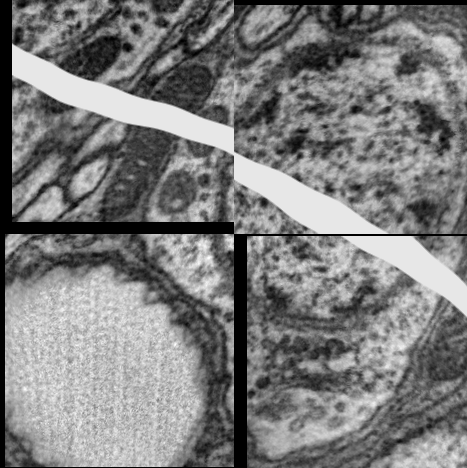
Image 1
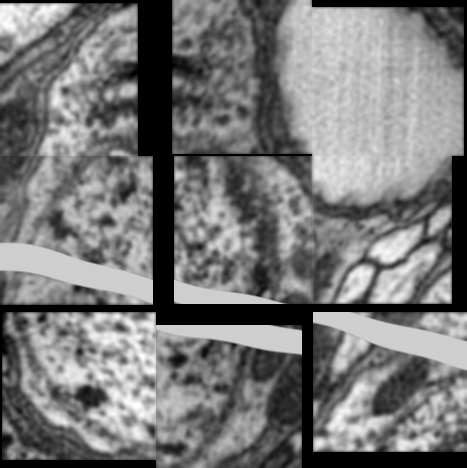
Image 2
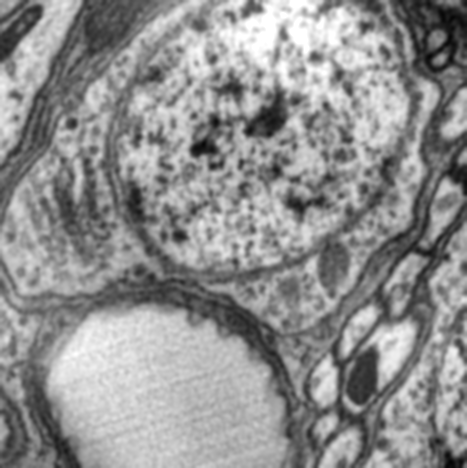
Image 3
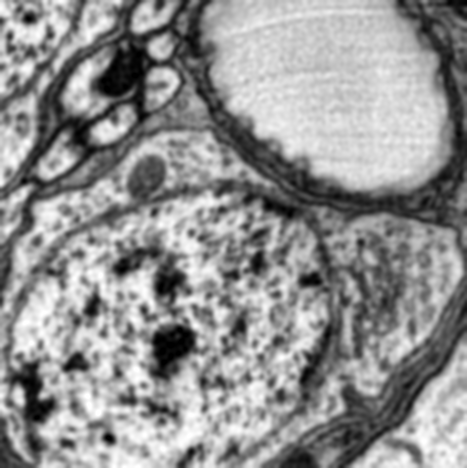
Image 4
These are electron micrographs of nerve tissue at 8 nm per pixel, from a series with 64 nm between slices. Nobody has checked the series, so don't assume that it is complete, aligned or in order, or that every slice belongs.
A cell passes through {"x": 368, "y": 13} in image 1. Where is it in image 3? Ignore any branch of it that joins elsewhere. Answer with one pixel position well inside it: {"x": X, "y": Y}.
{"x": 434, "y": 39}

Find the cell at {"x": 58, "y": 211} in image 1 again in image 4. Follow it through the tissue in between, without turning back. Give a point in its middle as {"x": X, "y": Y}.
{"x": 164, "y": 79}

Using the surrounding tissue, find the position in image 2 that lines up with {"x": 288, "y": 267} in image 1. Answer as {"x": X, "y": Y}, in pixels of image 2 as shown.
{"x": 190, "y": 209}

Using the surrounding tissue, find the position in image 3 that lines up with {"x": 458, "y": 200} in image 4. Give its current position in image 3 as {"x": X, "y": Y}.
{"x": 31, "y": 330}

